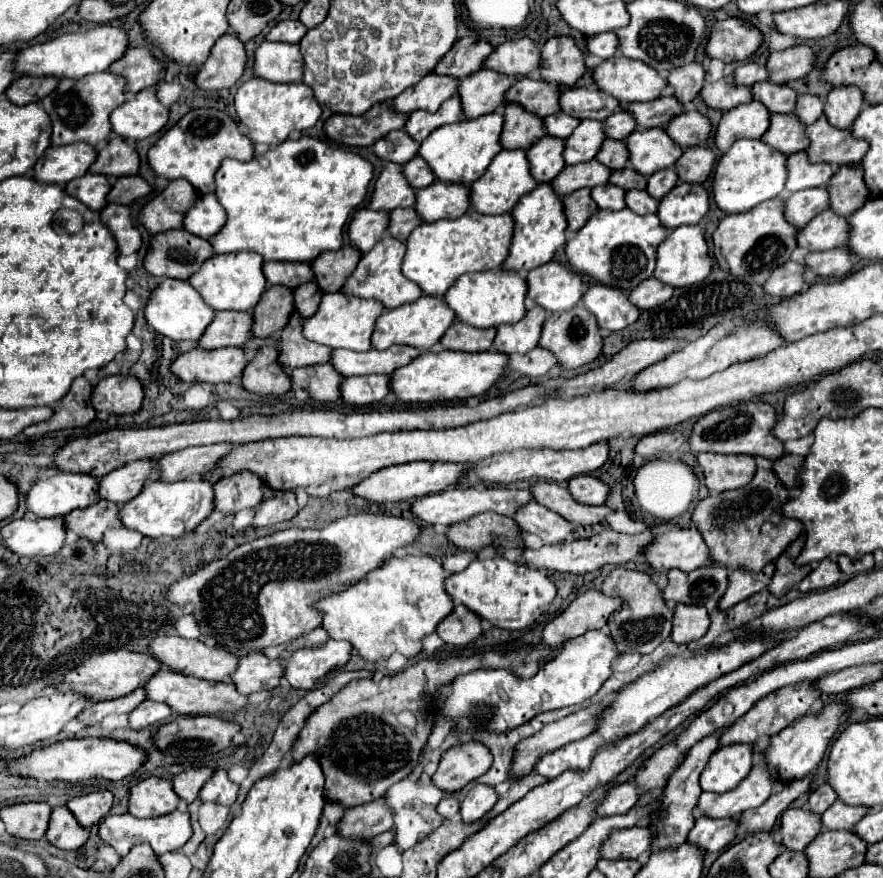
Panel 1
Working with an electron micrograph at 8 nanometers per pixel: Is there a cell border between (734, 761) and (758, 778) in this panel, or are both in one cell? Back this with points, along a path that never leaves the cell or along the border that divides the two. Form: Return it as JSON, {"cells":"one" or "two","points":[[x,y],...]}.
{"cells":"two","points":[[702,793],[711,792],[715,795],[722,795],[737,788],[738,784],[741,784],[742,780],[745,780],[750,770],[752,770],[755,758]]}

